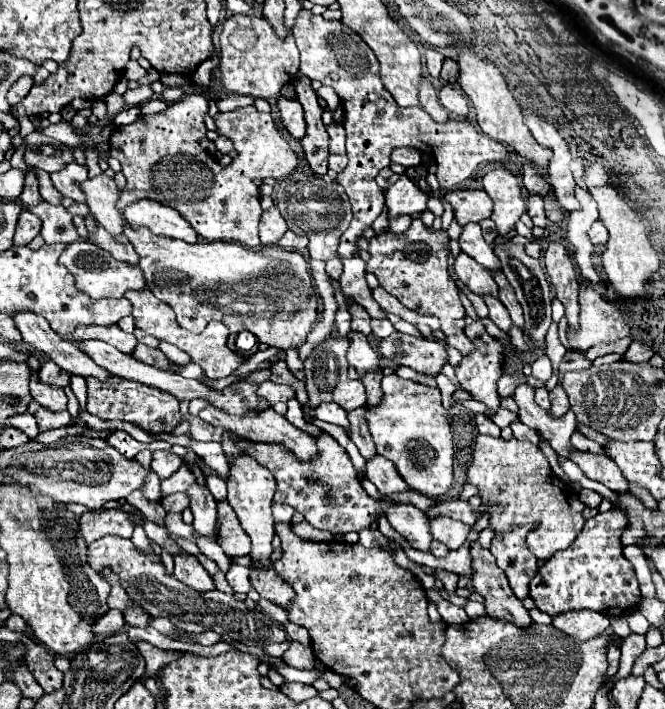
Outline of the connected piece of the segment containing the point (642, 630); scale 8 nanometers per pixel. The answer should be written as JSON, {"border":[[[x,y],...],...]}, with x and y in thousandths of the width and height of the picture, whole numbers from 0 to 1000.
{"border":[[[953,860],[947,866],[941,866],[941,874],[950,893],[970,894],[976,886],[974,874],[964,866],[961,860]]]}

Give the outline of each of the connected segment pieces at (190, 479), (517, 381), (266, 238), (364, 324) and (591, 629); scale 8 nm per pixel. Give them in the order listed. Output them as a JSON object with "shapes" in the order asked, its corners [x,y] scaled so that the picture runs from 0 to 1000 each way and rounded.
{"shapes":[[[[274,654],[262,671],[241,680],[241,697],[244,697],[244,702],[250,702],[250,700],[265,697],[265,694],[280,694],[280,688],[286,688],[286,683],[292,683],[292,677],[295,674],[286,666],[286,660],[280,654]]],[[[761,528],[761,530],[755,530],[755,536],[749,536],[749,556],[752,556],[752,559],[773,559],[773,550],[776,550],[782,542],[794,542],[794,544],[800,544],[803,550],[821,544],[815,536],[809,536],[809,533],[803,533],[803,530]]],[[[409,291],[406,296],[400,296],[391,307],[391,341],[397,347],[409,347],[424,336],[424,327],[430,327],[430,310],[421,305],[418,293]]],[[[535,429],[526,432],[526,440],[529,440],[529,465],[538,465],[544,468],[547,474],[553,474],[559,465],[556,465],[556,446],[547,434],[538,434]]],[[[872,860],[872,863],[854,863],[845,869],[836,869],[830,880],[839,889],[851,891],[854,897],[863,897],[872,903],[887,903],[887,900],[911,891],[917,883],[917,874],[911,869],[905,869],[902,863]]]]}

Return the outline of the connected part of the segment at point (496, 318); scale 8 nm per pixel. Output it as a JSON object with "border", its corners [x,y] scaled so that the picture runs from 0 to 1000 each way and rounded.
{"border":[[[728,417],[728,426],[731,426],[734,437],[737,437],[737,451],[740,451],[752,465],[761,468],[761,465],[770,460],[770,451],[767,451],[767,443],[761,440],[758,429],[755,429],[749,420],[743,420],[743,417]]]}

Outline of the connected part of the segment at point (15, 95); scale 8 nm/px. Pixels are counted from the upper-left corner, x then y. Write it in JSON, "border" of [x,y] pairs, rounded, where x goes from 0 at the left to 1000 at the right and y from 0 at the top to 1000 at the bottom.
{"border":[[[30,107],[30,110],[18,118],[18,124],[12,127],[12,144],[15,144],[18,150],[27,147],[27,144],[30,144],[42,130],[45,130],[48,118],[51,118],[48,107]]]}

